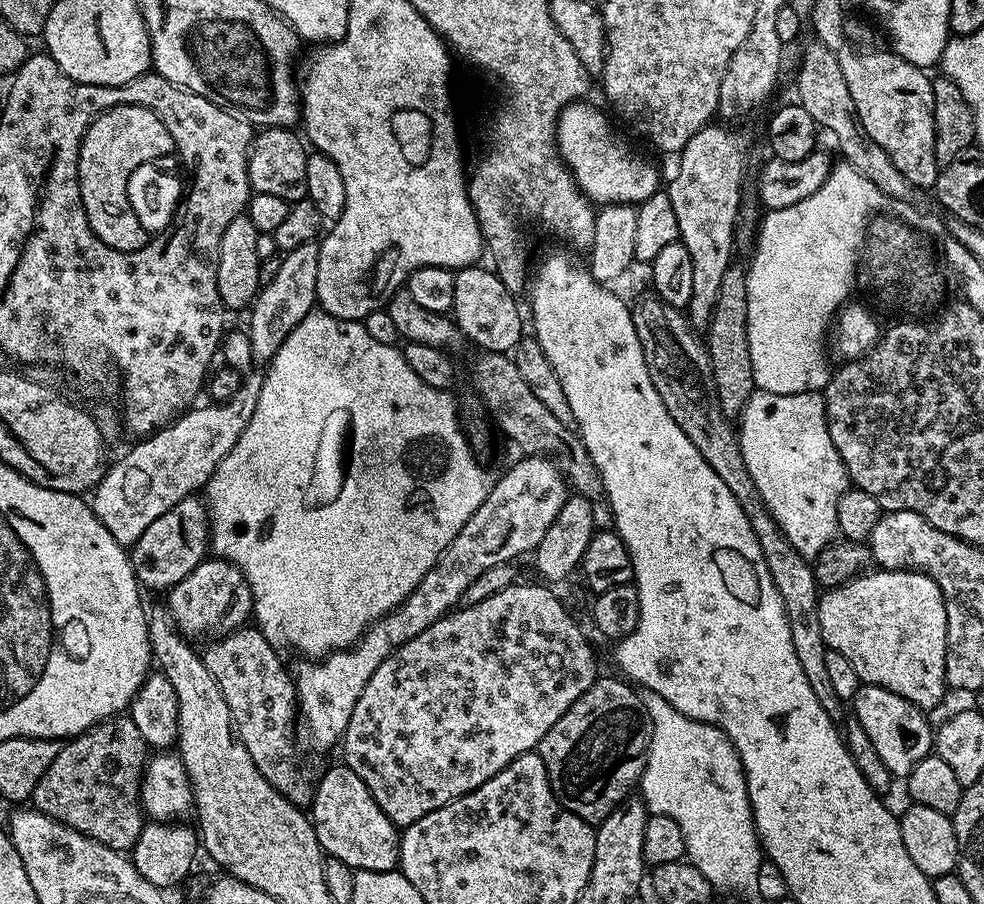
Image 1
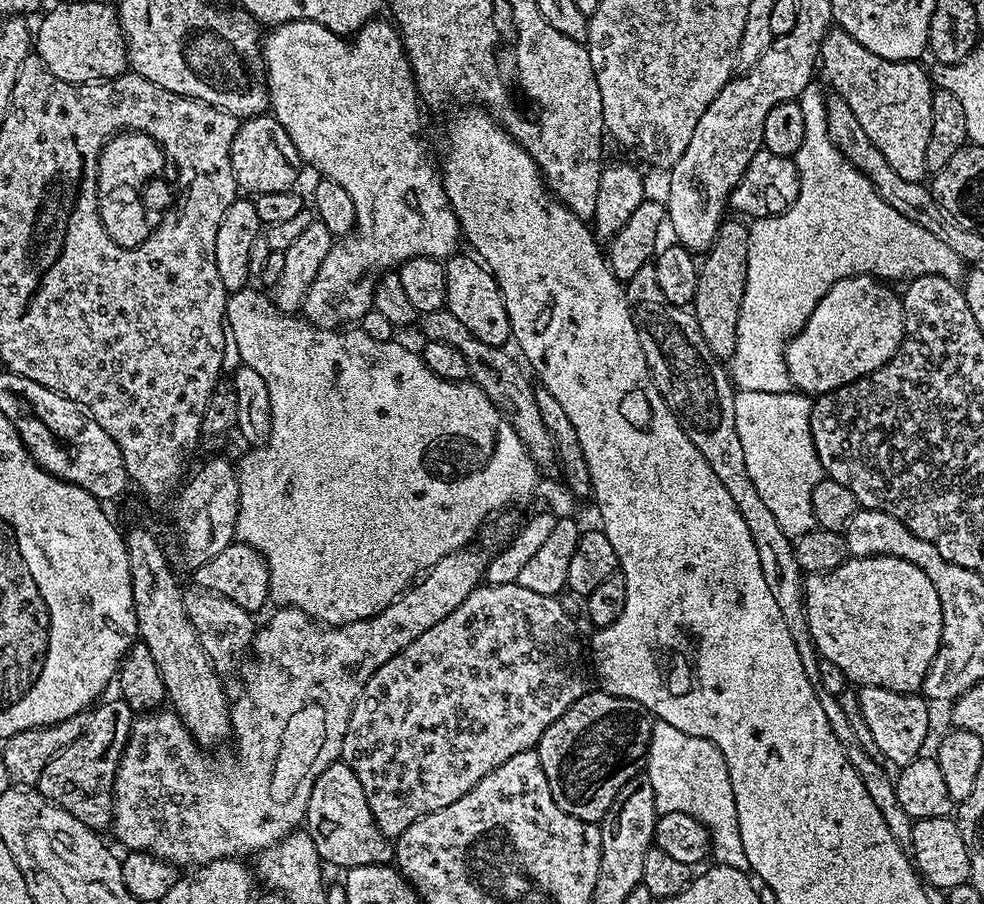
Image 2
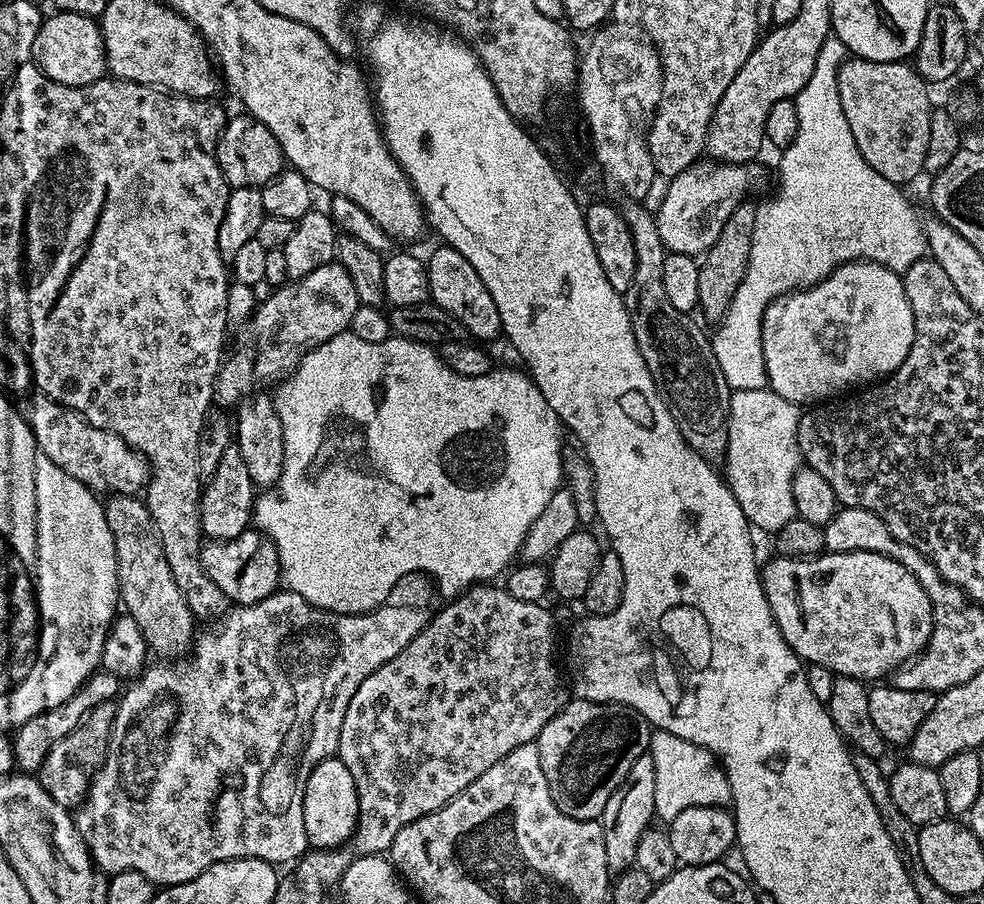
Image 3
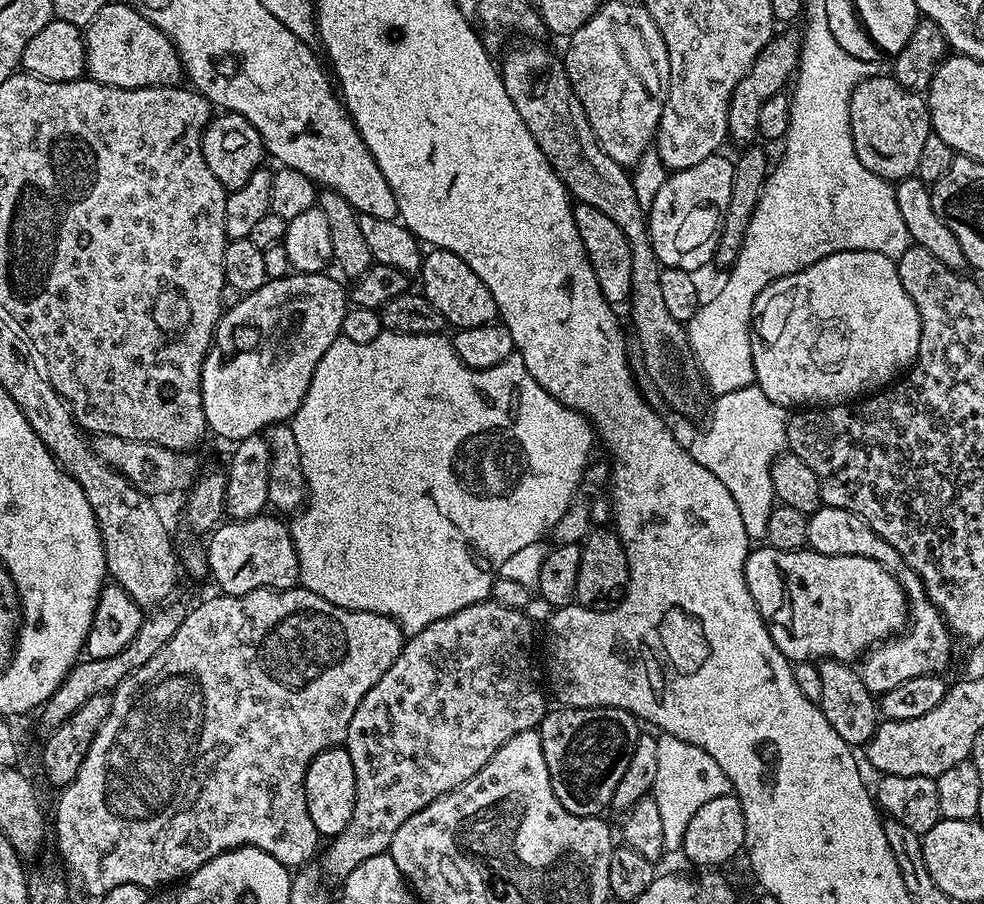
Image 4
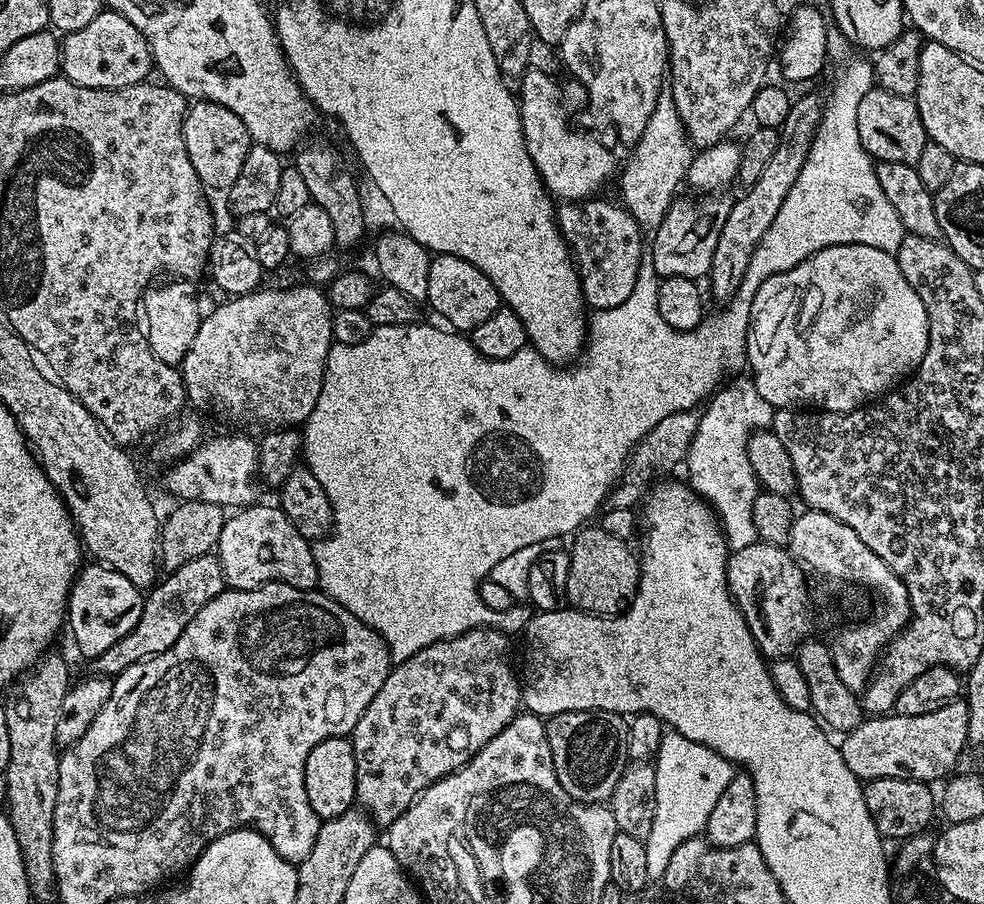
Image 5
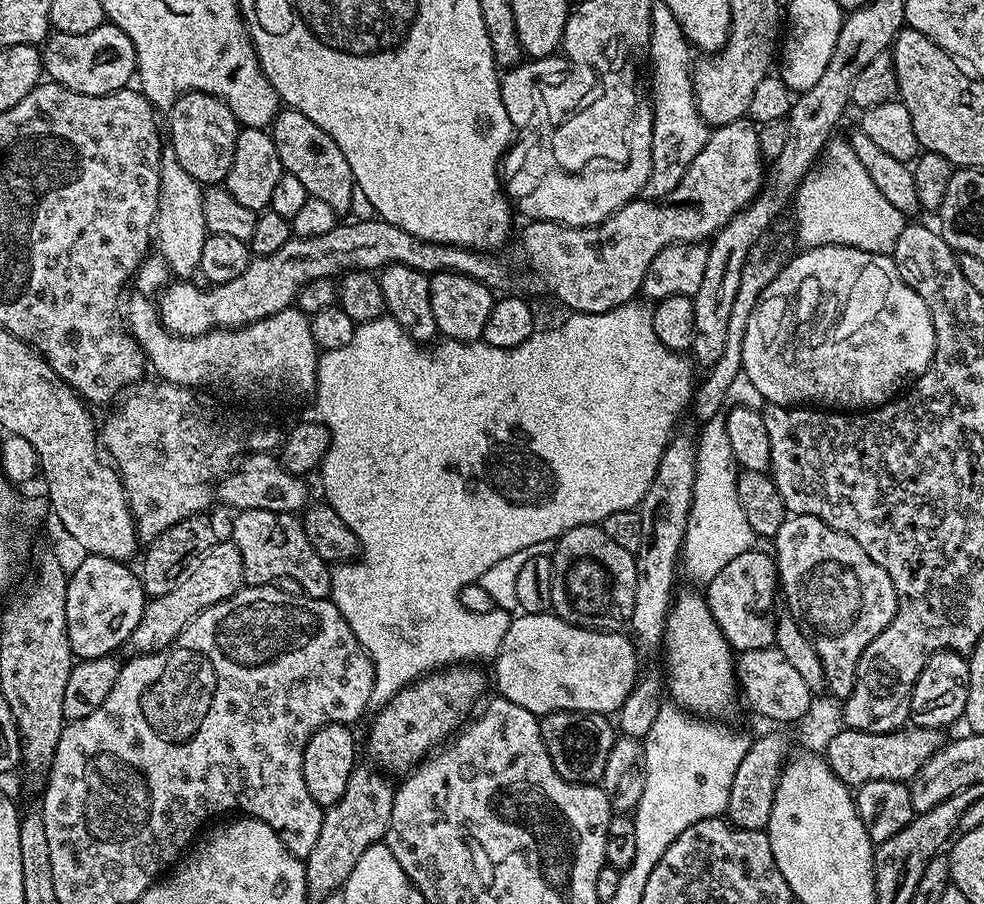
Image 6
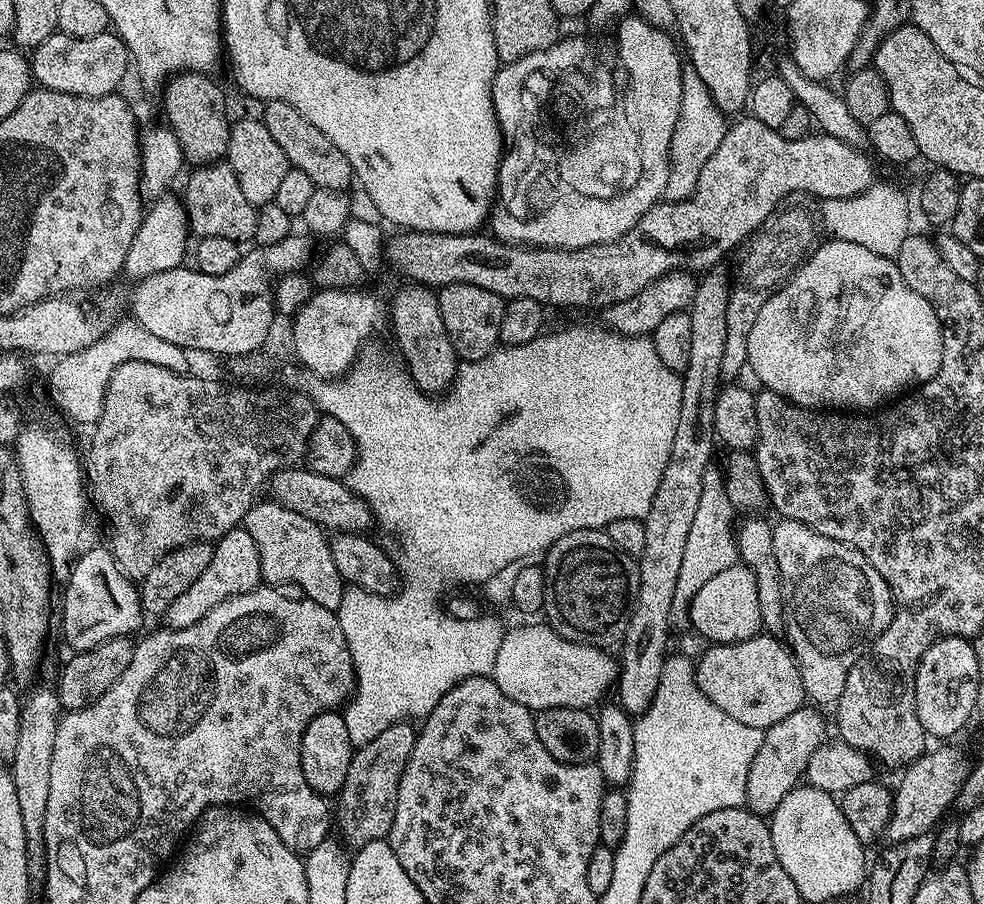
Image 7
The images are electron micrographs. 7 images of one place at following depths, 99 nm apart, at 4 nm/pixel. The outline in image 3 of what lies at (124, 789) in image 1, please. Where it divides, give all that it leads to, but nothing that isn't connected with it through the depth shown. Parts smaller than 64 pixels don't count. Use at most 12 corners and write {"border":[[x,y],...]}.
{"border":[[116,704],[90,710],[46,754],[38,779],[63,808],[83,804],[108,756]]}

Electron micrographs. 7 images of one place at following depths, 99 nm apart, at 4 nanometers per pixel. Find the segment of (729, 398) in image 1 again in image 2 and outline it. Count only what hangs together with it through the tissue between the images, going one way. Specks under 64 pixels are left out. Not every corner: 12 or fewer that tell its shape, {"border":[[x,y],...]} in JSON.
{"border":[[720,225],[690,305],[722,362],[738,342],[750,228]]}

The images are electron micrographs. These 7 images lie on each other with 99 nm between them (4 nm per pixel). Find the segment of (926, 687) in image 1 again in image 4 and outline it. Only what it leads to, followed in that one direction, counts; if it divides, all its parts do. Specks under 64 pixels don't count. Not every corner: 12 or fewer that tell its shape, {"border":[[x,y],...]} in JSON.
{"border":[[756,546],[744,573],[793,662],[859,661],[910,623],[870,558]]}

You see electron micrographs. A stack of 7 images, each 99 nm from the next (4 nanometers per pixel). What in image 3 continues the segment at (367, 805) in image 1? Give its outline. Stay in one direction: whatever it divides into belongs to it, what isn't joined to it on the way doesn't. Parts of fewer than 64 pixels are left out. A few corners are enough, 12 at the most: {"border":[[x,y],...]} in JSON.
{"border":[[339,758],[310,774],[302,822],[312,848],[347,845],[358,790]]}

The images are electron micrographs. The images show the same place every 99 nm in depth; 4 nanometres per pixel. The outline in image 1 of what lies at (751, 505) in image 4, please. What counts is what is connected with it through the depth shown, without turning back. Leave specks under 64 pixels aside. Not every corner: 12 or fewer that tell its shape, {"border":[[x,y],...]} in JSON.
{"border":[[753,391],[746,470],[799,556],[850,487],[820,392]]}

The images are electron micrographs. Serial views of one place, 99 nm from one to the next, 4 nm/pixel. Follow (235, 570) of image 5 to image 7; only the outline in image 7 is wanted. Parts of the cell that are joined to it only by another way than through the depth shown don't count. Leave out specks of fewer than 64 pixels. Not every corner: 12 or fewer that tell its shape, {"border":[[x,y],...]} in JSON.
{"border":[[279,502],[242,526],[261,577],[333,610],[346,600],[325,529]]}

